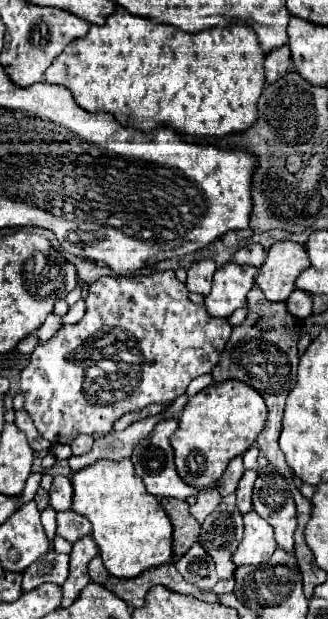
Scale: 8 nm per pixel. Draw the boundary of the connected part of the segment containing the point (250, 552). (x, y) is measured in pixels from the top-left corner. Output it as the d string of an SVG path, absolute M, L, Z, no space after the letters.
M254 510L244 514L244 538L232 554L234 564L266 564L276 548L278 544L274 540L274 528L270 528L270 524L262 520L262 516L258 516Z

